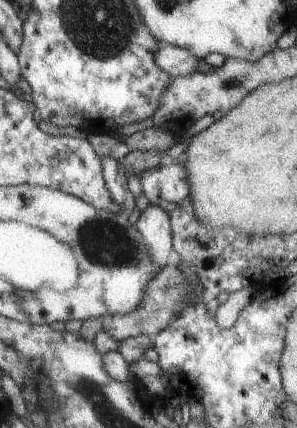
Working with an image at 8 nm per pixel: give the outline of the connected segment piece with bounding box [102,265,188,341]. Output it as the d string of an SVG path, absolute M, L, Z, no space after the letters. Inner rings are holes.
M165 265L154 274L150 284L146 286L146 294L142 298L142 304L126 315L113 315L107 318L102 330L108 333L111 338L120 341L137 335L157 334L165 329L168 322L177 317L188 304L185 301L185 290L184 276L180 273L180 270L176 266Z

